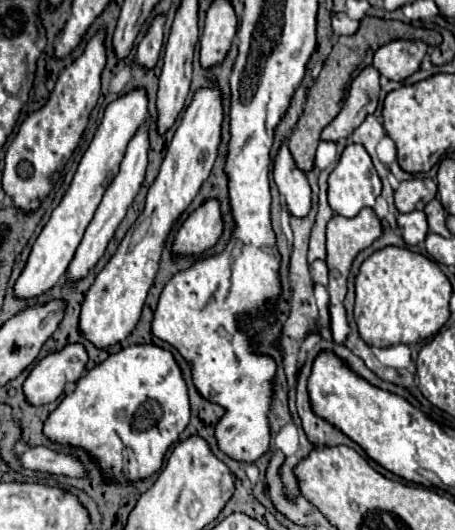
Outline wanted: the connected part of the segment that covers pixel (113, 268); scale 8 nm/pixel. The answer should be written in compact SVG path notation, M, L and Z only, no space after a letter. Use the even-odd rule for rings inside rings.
M200 89L190 107L184 111L182 121L174 133L168 153L162 161L160 173L146 195L144 213L138 215L136 223L128 229L118 251L112 255L108 265L98 273L94 285L86 293L80 313L80 331L96 347L106 349L130 335L136 327L148 289L154 283L160 267L160 257L166 245L166 237L176 225L178 217L188 209L192 199L198 195L200 185L208 179L218 145L222 125L222 101L218 89Z

